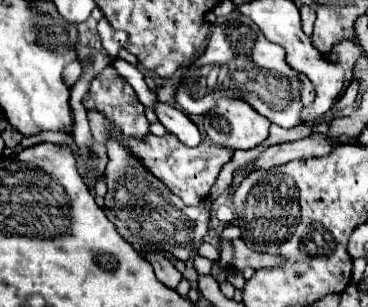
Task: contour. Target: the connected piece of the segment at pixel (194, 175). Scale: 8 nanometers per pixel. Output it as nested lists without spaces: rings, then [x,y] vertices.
[[[166,133],[162,137],[146,135],[144,139],[126,139],[126,137],[118,137],[118,139],[126,141],[126,145],[130,145],[130,149],[134,149],[134,153],[138,153],[138,157],[142,157],[142,161],[146,161],[150,171],[162,183],[166,183],[166,187],[170,191],[180,195],[186,205],[200,205],[202,201],[206,201],[210,187],[214,185],[222,165],[232,159],[230,149],[222,149],[222,147],[210,145],[210,143],[200,143],[198,147],[190,149],[190,147],[182,145],[178,141],[178,137],[174,137],[172,133]]]

